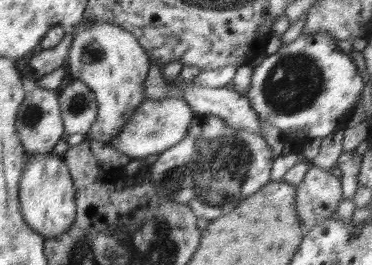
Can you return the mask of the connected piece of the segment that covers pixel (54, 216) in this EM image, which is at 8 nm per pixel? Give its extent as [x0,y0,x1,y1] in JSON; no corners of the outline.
[20,153,76,238]

